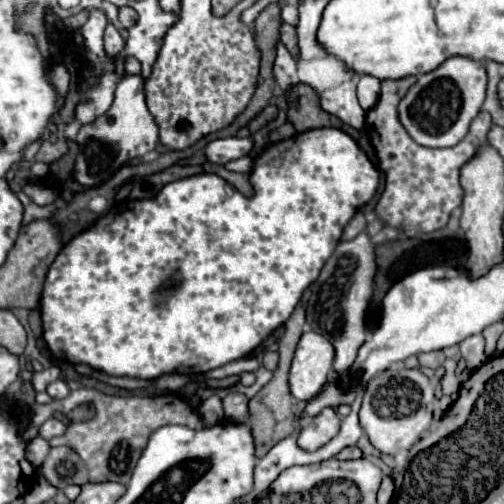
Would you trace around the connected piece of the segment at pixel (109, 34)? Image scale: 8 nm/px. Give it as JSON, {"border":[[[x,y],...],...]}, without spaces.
{"border":[[[108,24],[108,26],[106,26],[104,50],[106,50],[110,56],[118,56],[120,50],[124,50],[124,38],[122,38],[122,34],[116,30],[114,24]]]}

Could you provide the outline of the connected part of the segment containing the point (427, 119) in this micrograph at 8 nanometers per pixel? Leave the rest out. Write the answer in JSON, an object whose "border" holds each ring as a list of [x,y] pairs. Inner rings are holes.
{"border":[[[452,56],[436,70],[418,76],[418,82],[398,104],[400,122],[414,142],[426,148],[450,148],[456,146],[468,134],[470,122],[482,108],[486,98],[486,68],[482,62]]]}

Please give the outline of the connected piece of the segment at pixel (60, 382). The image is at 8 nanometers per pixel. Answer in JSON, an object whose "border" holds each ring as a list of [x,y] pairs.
{"border":[[[59,378],[56,382],[48,384],[46,392],[48,392],[52,398],[66,398],[66,396],[70,394],[70,388],[64,379]]]}

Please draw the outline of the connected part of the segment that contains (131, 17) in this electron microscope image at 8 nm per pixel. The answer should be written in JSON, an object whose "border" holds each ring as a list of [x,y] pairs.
{"border":[[[124,6],[124,8],[120,8],[120,14],[118,14],[118,18],[120,18],[120,24],[128,30],[134,22],[136,22],[136,18],[138,18],[138,14],[132,10],[132,8],[128,8],[128,6]]]}

